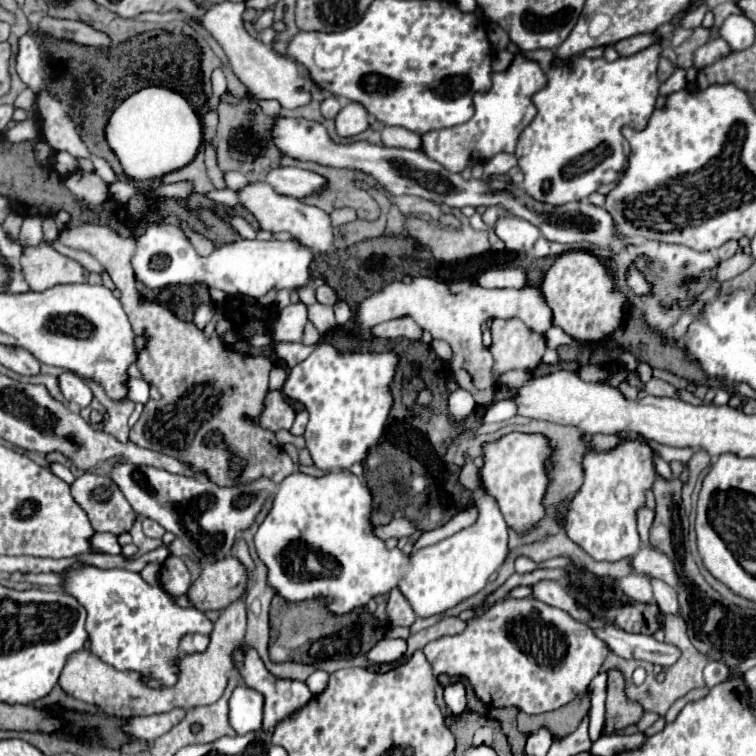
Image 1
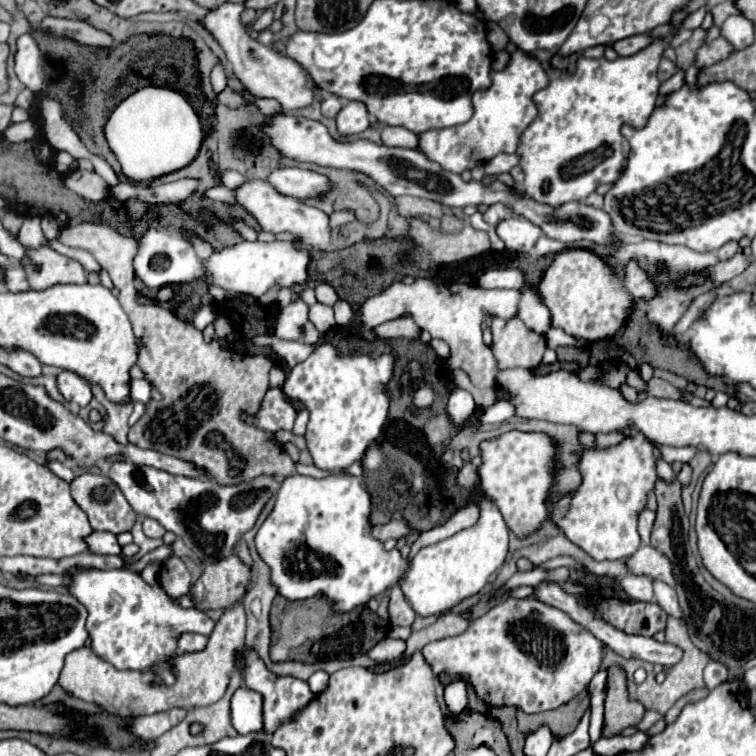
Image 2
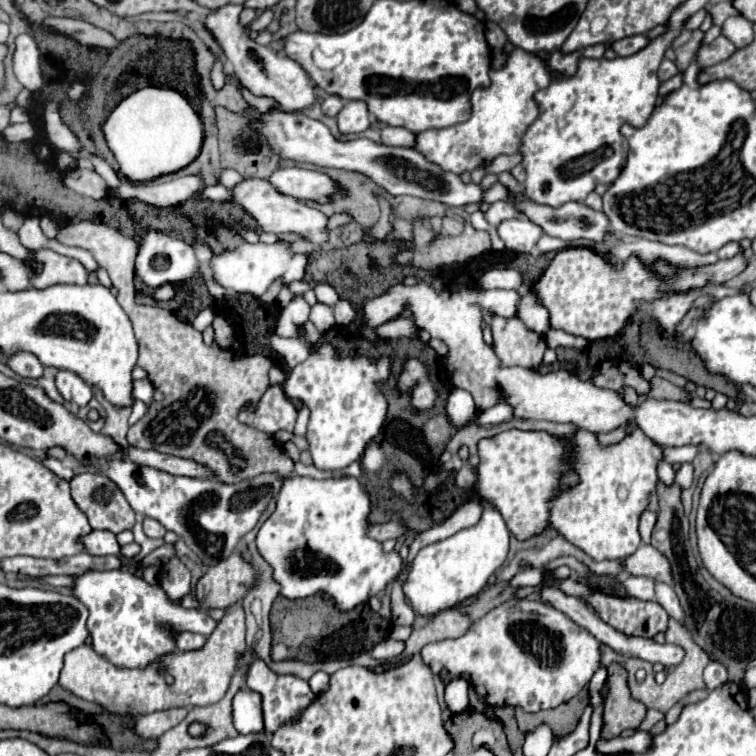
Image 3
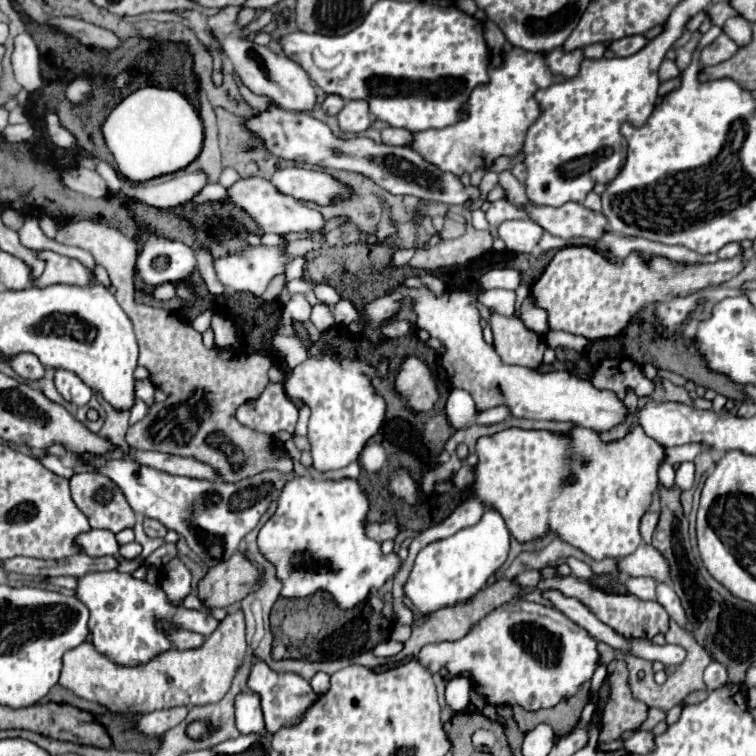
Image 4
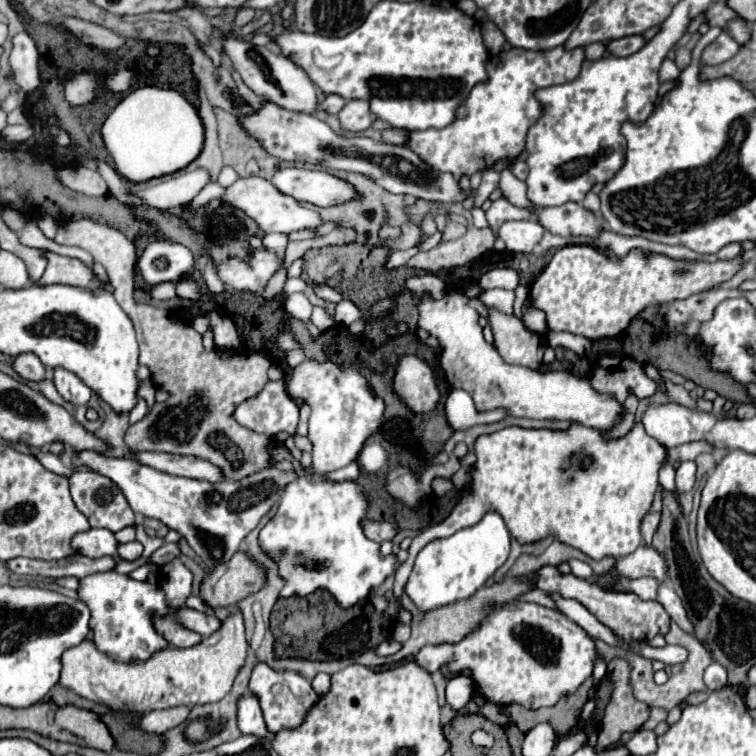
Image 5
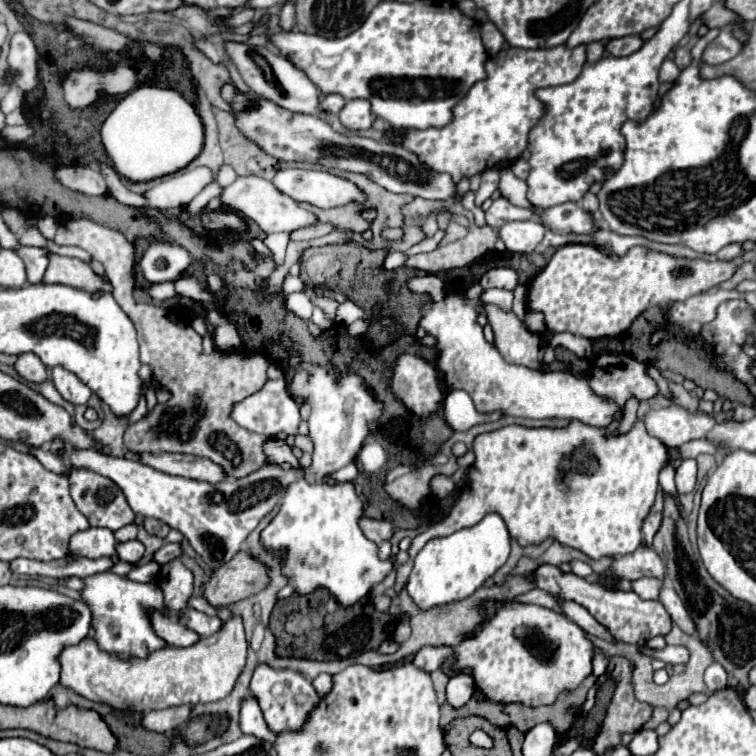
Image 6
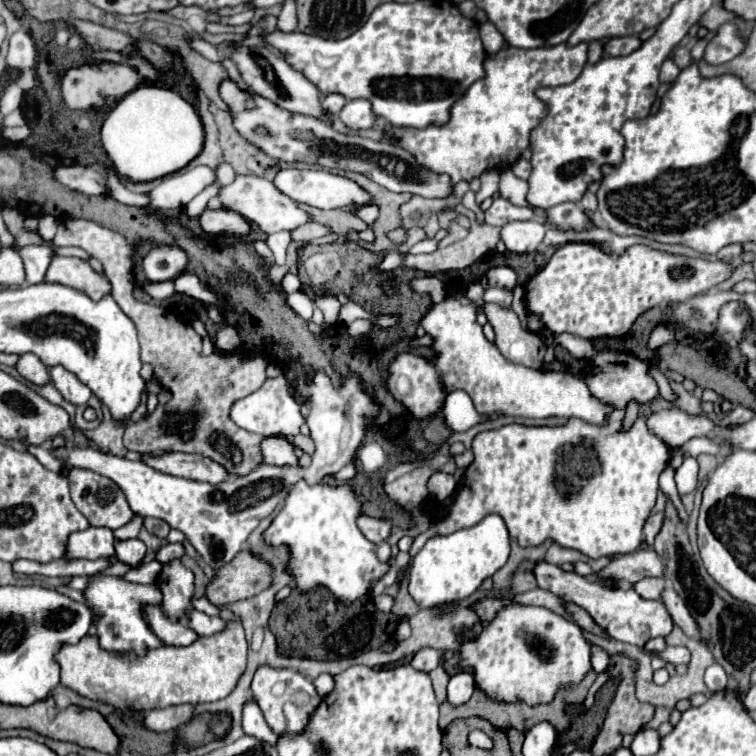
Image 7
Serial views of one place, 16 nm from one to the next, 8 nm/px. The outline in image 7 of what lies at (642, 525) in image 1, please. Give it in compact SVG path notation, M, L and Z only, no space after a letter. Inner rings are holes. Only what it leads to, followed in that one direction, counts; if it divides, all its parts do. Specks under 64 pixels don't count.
M658 512L658 514L650 514L644 522L644 540L648 546L652 546L652 540L656 536L656 532L660 532L660 524L662 524L662 518L664 514Z

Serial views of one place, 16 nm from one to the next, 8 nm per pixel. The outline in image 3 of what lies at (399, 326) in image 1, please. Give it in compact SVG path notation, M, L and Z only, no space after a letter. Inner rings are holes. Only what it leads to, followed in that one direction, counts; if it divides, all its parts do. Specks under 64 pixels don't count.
M396 318L390 322L384 322L376 328L376 334L380 338L416 338L420 328L410 318Z

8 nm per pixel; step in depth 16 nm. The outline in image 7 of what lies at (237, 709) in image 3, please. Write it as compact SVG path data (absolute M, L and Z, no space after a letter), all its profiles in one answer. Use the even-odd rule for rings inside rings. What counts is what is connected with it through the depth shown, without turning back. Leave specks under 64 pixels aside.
M248 700L242 708L242 730L244 734L256 736L260 740L268 740L268 744L276 744L276 734L268 728L262 710L254 700Z

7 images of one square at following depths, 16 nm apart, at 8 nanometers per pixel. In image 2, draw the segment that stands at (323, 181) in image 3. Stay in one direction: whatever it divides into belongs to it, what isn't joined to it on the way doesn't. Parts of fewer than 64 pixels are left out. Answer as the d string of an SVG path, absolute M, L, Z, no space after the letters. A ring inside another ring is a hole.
M276 168L266 180L276 192L298 200L322 196L330 190L330 180L326 176L302 168Z

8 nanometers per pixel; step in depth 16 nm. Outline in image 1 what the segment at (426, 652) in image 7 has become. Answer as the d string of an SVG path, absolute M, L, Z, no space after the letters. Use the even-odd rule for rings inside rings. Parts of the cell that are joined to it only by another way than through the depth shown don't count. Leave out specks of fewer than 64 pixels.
M532 596L516 600L506 598L504 602L496 602L490 606L482 616L470 618L466 622L464 632L456 636L442 636L432 640L424 654L428 662L434 666L434 676L448 674L460 676L470 682L474 694L488 706L488 708L520 708L526 714L542 714L566 706L578 694L586 692L592 678L602 670L610 648L604 640L600 640L590 626L584 622L574 620L568 612L548 606Z

